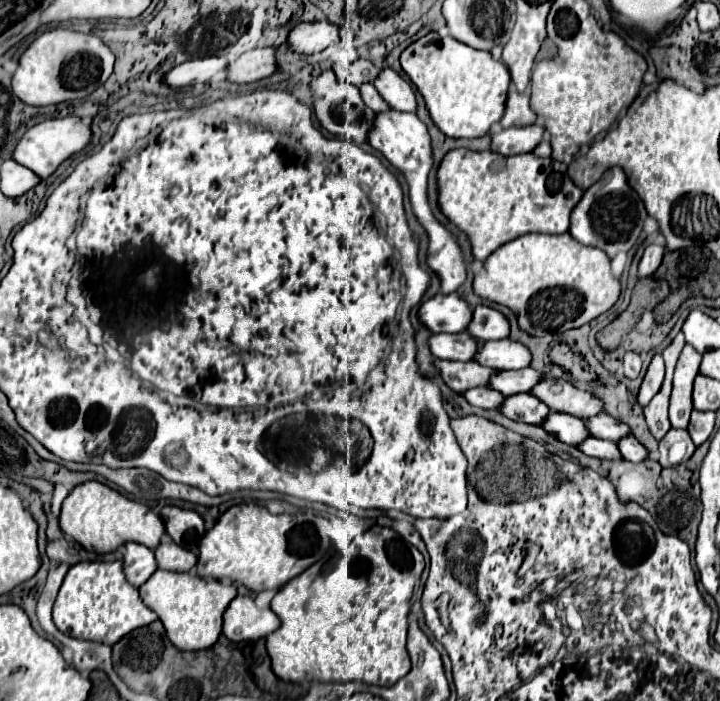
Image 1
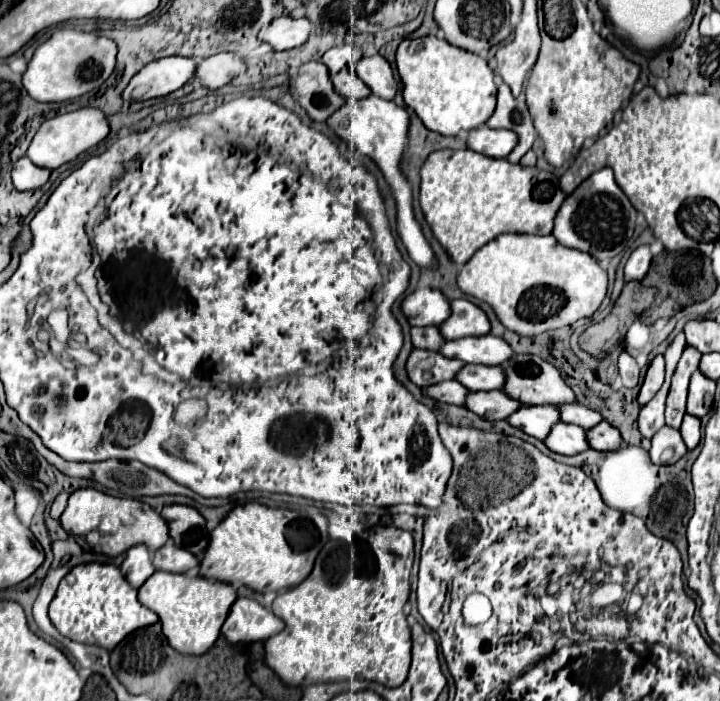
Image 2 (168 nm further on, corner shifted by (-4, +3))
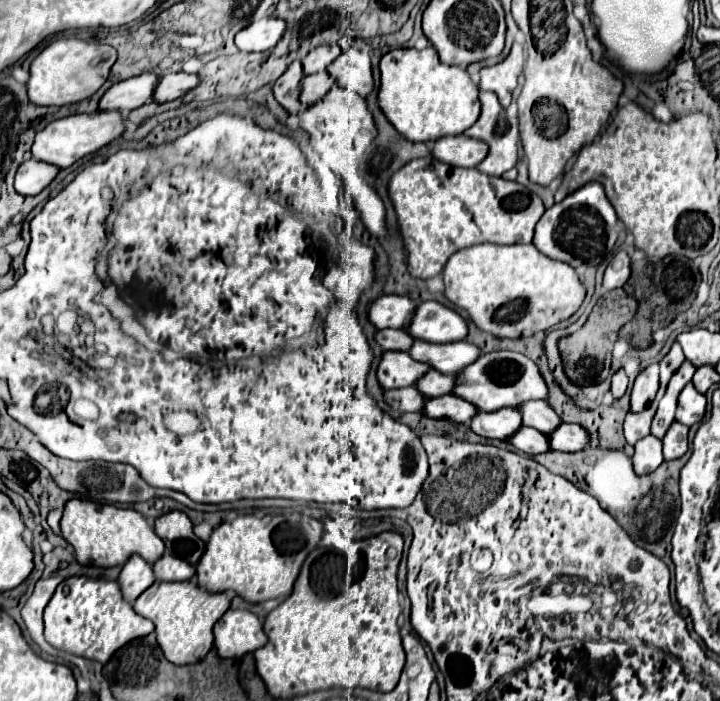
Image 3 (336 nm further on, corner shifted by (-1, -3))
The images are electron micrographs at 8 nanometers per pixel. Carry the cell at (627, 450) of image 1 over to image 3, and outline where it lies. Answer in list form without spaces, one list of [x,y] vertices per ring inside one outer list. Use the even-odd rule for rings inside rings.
[[[560,424],[560,428],[550,434],[550,446],[562,452],[580,452],[590,446],[590,434],[580,424]]]

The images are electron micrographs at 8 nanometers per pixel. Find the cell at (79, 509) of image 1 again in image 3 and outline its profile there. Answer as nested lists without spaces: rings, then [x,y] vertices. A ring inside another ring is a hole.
[[[74,498],[66,504],[60,526],[62,538],[74,546],[76,560],[86,566],[112,568],[124,564],[132,554],[140,554],[154,564],[164,552],[164,542],[156,536],[154,526],[134,508],[116,508],[114,504],[98,504]]]

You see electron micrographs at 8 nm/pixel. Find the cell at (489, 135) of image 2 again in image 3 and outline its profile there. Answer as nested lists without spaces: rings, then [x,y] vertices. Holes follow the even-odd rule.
[[[466,134],[444,136],[442,140],[434,142],[432,156],[450,166],[478,166],[478,162],[486,158],[486,144],[468,138]]]

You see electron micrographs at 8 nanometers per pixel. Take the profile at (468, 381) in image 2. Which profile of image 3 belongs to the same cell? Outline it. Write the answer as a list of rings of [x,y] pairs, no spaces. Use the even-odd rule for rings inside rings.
[[[430,370],[424,378],[418,380],[416,388],[428,398],[444,396],[444,394],[450,394],[450,388],[454,388],[454,376],[442,376],[442,372]]]

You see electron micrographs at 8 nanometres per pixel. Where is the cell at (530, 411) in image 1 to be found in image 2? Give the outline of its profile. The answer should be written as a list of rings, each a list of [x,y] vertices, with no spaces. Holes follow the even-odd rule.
[[[491,390],[491,392],[469,392],[465,396],[463,406],[481,416],[483,420],[505,420],[513,410],[521,408],[521,404],[511,402],[511,398],[505,398],[501,390]]]

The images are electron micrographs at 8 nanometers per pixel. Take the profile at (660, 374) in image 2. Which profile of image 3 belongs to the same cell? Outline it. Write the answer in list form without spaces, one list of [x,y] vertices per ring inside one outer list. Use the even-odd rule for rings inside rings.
[[[650,364],[648,368],[644,368],[638,374],[638,378],[634,382],[632,398],[630,398],[632,400],[632,410],[642,412],[642,408],[646,408],[654,400],[654,396],[658,392],[658,386],[660,386],[660,382],[658,382],[658,364]]]

